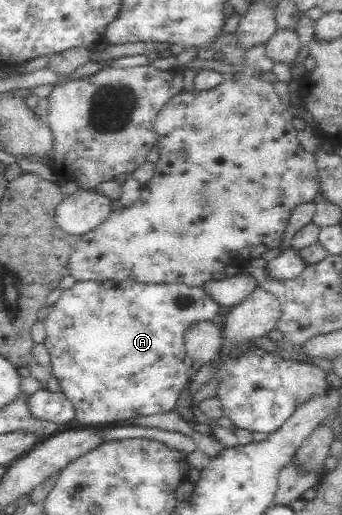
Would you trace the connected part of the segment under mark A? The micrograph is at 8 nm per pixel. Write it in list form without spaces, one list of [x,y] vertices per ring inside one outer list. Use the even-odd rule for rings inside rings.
[[[78,280],[74,287],[63,291],[43,321],[47,334],[44,345],[51,356],[51,375],[74,402],[75,419],[85,426],[97,426],[172,410],[190,375],[183,363],[186,357],[184,331],[196,321],[212,321],[222,310],[204,288],[182,283]]]

